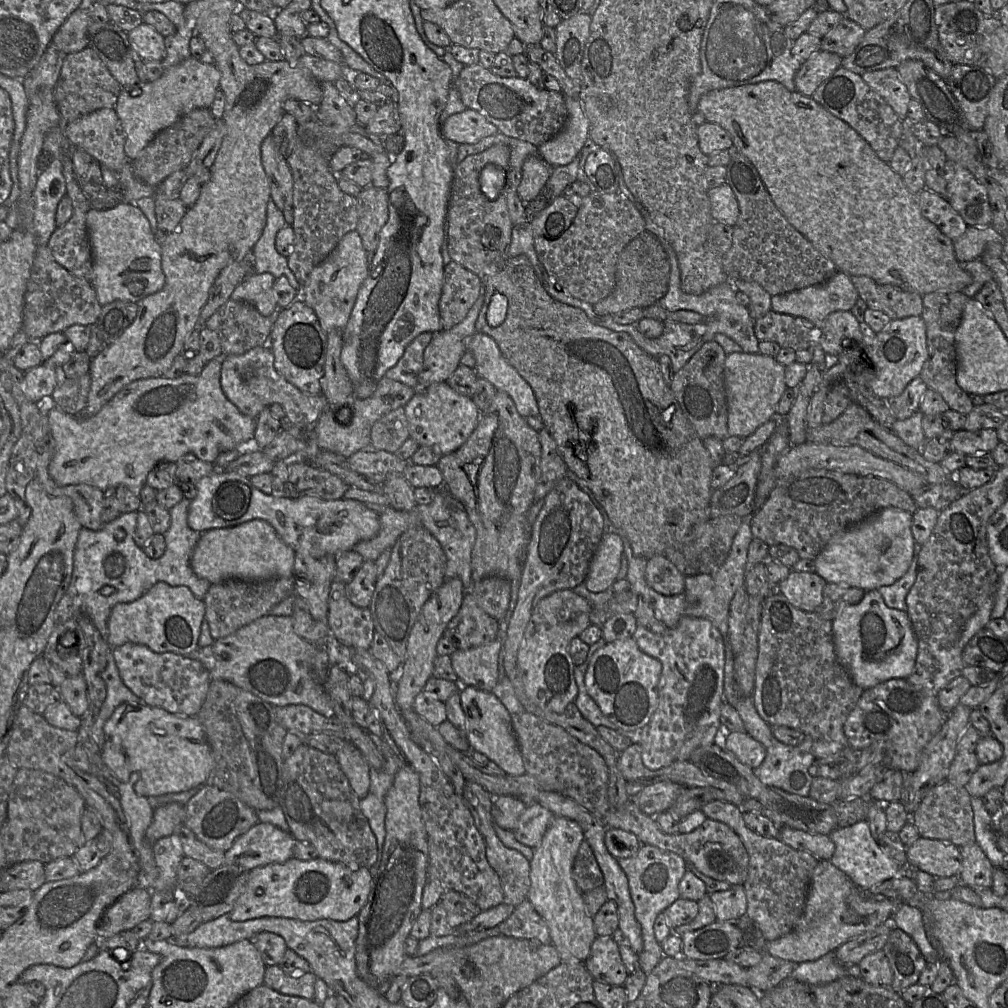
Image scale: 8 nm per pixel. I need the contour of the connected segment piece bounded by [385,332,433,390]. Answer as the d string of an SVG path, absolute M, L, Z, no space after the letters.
M433 332L419 334L405 349L399 361L390 368L385 377L402 382L416 390L418 375L423 368L424 350L431 342Z

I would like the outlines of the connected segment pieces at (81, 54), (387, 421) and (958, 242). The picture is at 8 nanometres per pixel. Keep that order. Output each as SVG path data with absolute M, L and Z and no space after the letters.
M89 47L65 56L54 87L54 99L63 122L71 122L102 108L116 105L122 87L99 56Z
M403 407L381 416L371 428L371 447L395 453L410 437L408 422Z
M968 226L962 236L954 241L954 250L959 262L981 258L987 244L1000 242L1004 244L1005 234L992 226Z

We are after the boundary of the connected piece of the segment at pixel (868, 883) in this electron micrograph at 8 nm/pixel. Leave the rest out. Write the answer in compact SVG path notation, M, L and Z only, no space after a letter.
M866 820L850 826L838 826L829 836L835 844L835 852L830 858L830 862L850 877L853 883L861 890L869 890L874 885L885 880L905 875L904 871L907 868L900 867L880 848Z

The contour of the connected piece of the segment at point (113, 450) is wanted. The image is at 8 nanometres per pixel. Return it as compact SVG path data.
M220 355L207 362L199 375L184 375L178 378L165 378L164 376L146 378L133 381L115 394L96 414L88 418L80 418L77 416L63 413L53 407L51 399L43 402L42 411L47 416L52 437L54 439L54 455L49 465L49 474L53 481L59 486L69 486L76 484L88 484L96 487L102 492L114 490L117 486L126 486L136 496L139 496L140 490L145 485L145 481L149 472L160 462L174 462L187 454L193 454L197 459L214 464L216 458L224 452L230 450L242 450L243 442L254 437L256 428L256 419L242 414L239 409L231 403L225 396L220 383L221 367L225 355Z

